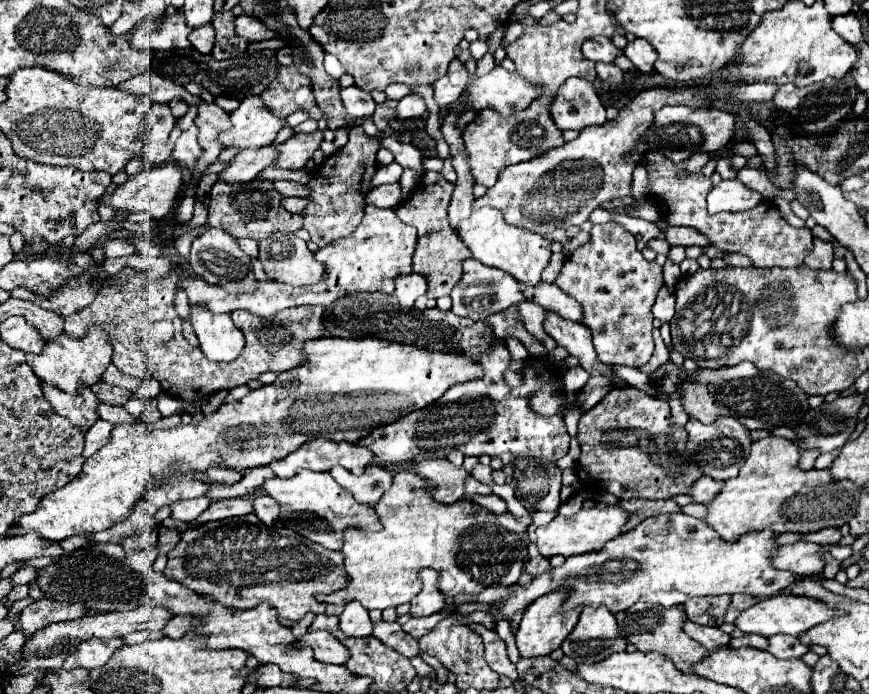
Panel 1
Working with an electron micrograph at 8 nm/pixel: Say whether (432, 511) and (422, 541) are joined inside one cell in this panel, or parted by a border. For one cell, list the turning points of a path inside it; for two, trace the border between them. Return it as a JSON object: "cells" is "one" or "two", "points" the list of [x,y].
{"cells":"one","points":[[429,528]]}

